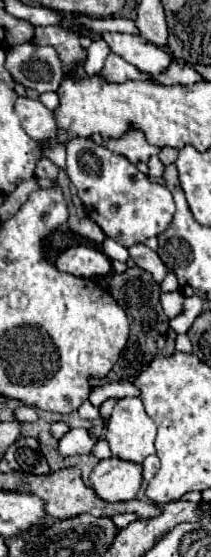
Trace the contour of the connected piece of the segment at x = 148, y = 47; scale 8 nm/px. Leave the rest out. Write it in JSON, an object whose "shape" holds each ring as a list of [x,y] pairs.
{"shape":[[[78,25],[74,29],[74,33],[78,37],[90,37],[92,41],[104,39],[112,53],[120,55],[122,59],[126,59],[128,63],[132,63],[134,67],[138,67],[146,73],[160,73],[172,61],[164,49],[160,49],[158,45],[154,45],[138,35],[122,35],[122,33],[110,33],[110,31],[94,33],[86,25]]]}

